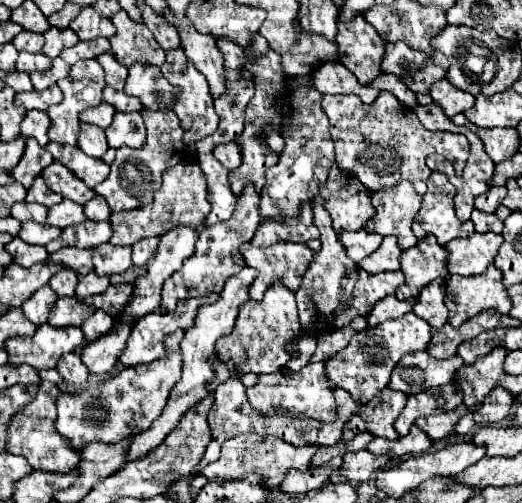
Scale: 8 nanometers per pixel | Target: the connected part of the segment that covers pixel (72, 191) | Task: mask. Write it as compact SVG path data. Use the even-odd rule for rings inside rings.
M61 162L49 164L41 176L53 192L57 192L63 198L69 198L77 204L85 204L87 200L91 200L91 196L95 196L95 192L89 186L85 186L85 182L81 178L77 178L69 168L65 168Z

